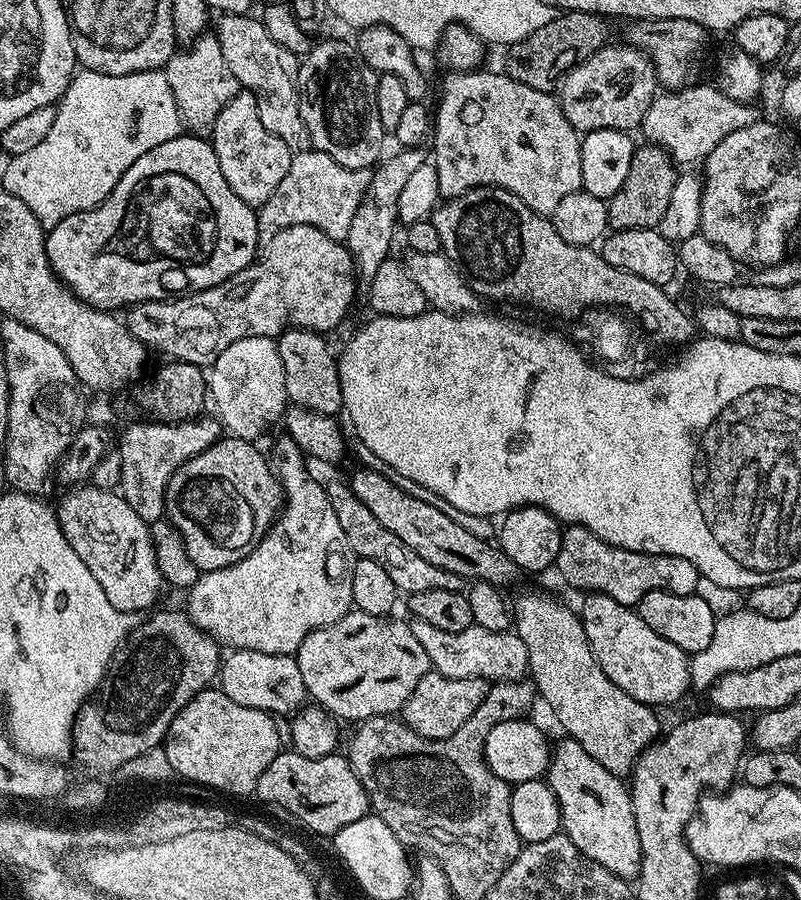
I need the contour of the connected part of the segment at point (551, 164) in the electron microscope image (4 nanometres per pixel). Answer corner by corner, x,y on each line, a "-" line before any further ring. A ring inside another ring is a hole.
484,71
448,72
440,84
444,97
434,108
434,131
430,137
430,152
432,148
436,155
440,195
451,198
471,188
505,188
518,194
530,210
551,217
554,206
558,206
566,194
583,189
581,133
566,122
566,114
562,114
560,101
553,93
534,90
503,71

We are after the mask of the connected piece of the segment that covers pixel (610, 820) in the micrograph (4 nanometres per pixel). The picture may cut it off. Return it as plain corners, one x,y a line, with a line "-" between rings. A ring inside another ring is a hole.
564,738
560,745
556,744
551,749
546,779
560,804
560,827
563,835
568,836
570,842
574,842
574,846
578,846
578,850
586,854
586,858
598,862
598,866
606,866
606,870
610,870
615,876
621,876
623,880
635,881
640,875
642,850
638,842
638,826
634,822
629,785
621,777
610,774
606,766
590,758
590,754
586,754
586,750
582,750
582,746
578,746
578,742
570,738

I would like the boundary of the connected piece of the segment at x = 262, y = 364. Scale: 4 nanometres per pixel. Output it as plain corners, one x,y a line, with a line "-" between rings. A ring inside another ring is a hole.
255,336
231,343
209,367
207,391
212,406
214,402
215,415
235,439
258,439
268,426
283,417
289,403
285,367
282,366
276,340
270,336

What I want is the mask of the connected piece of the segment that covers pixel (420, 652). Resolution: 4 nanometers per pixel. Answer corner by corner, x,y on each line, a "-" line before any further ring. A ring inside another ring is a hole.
355,610
348,612
342,618
338,618
338,622
334,622
330,626
322,626
314,629
310,634
306,634
306,638
302,642
302,646
297,650
295,659
301,670
300,682
305,684
305,691
313,701
325,711
332,714
333,717
339,718
341,721
352,720
351,722
359,722
361,720
369,720
375,716
390,716
399,713
405,702
410,698
416,684
420,678
427,672
431,671
431,664
429,662
429,655
426,654
422,644
416,639
415,635
411,634
411,626
408,622
403,620
392,620
391,615
375,616
374,614
366,614
365,612
357,612

